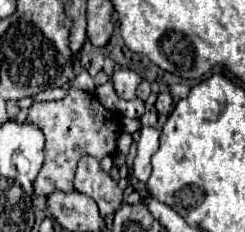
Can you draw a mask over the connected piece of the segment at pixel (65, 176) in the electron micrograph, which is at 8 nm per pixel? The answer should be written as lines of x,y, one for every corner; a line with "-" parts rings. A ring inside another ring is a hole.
70,87
66,97
60,101
48,101
48,103
32,103
26,115
26,123
38,127
44,133
44,163
34,179
32,187
36,195
48,197
54,191
72,193
74,185
74,173
78,159
82,155
92,155
94,159
102,159
106,155
116,153
118,147
118,115
108,111
98,97
94,97
88,91
80,91

